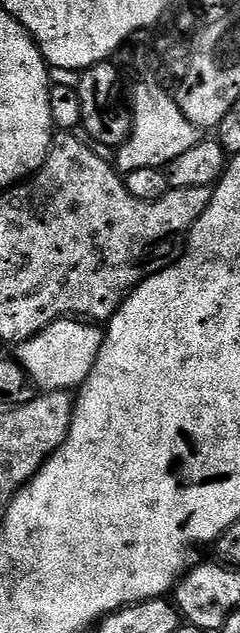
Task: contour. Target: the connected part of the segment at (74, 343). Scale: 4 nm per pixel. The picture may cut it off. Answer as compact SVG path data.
M81 319L52 321L41 333L20 342L16 360L20 361L30 382L41 391L73 391L85 384L101 350L102 330Z

